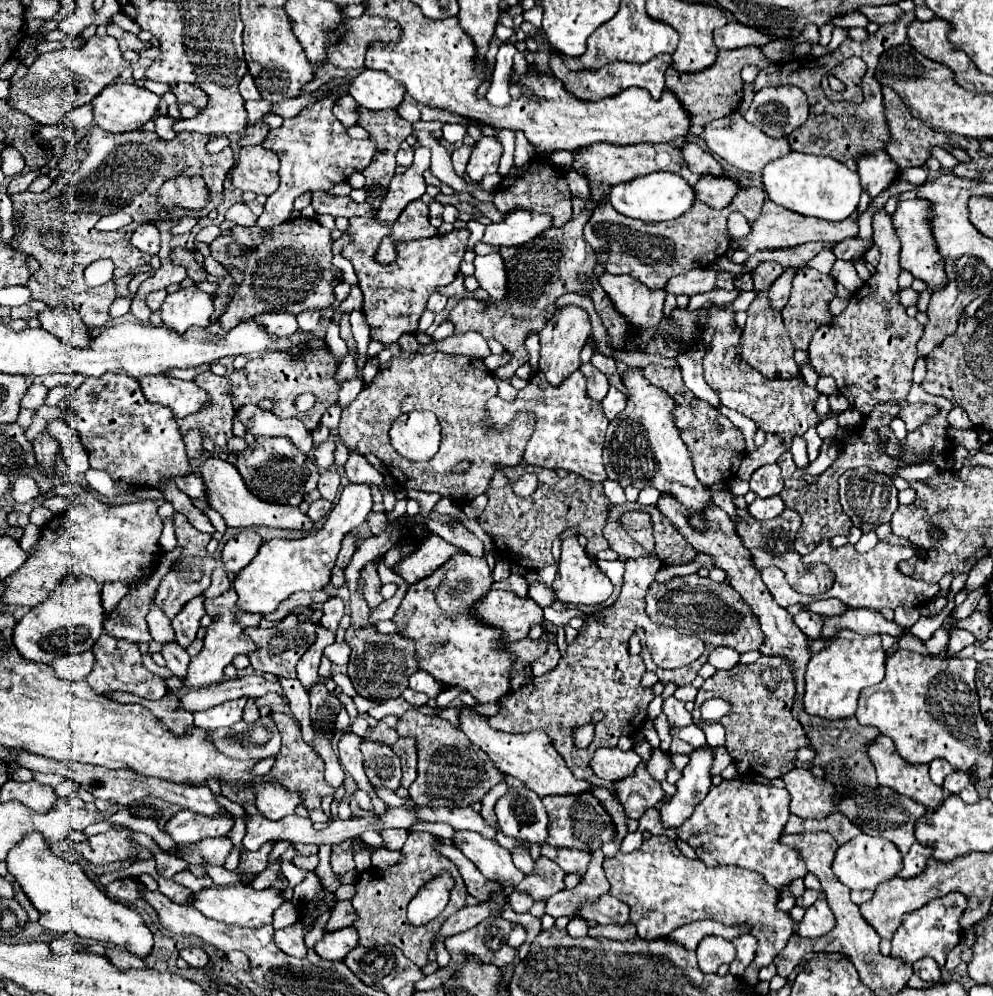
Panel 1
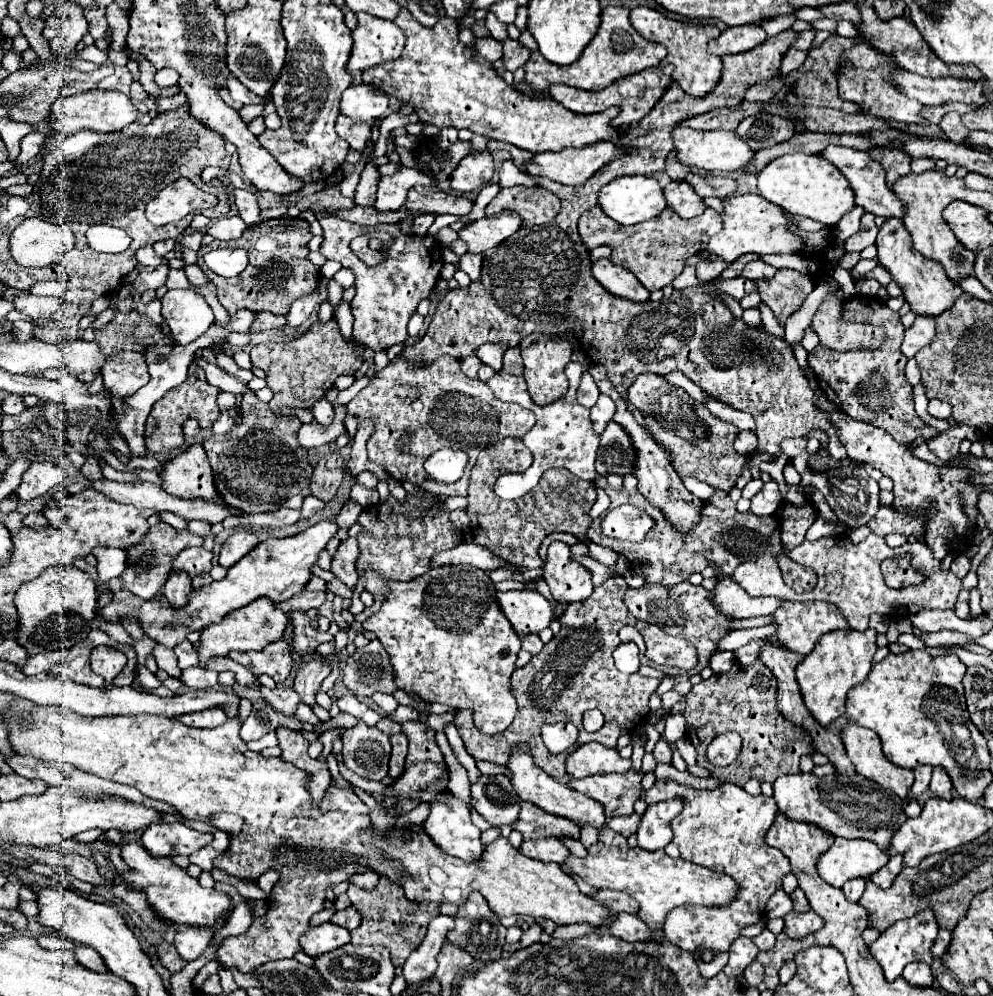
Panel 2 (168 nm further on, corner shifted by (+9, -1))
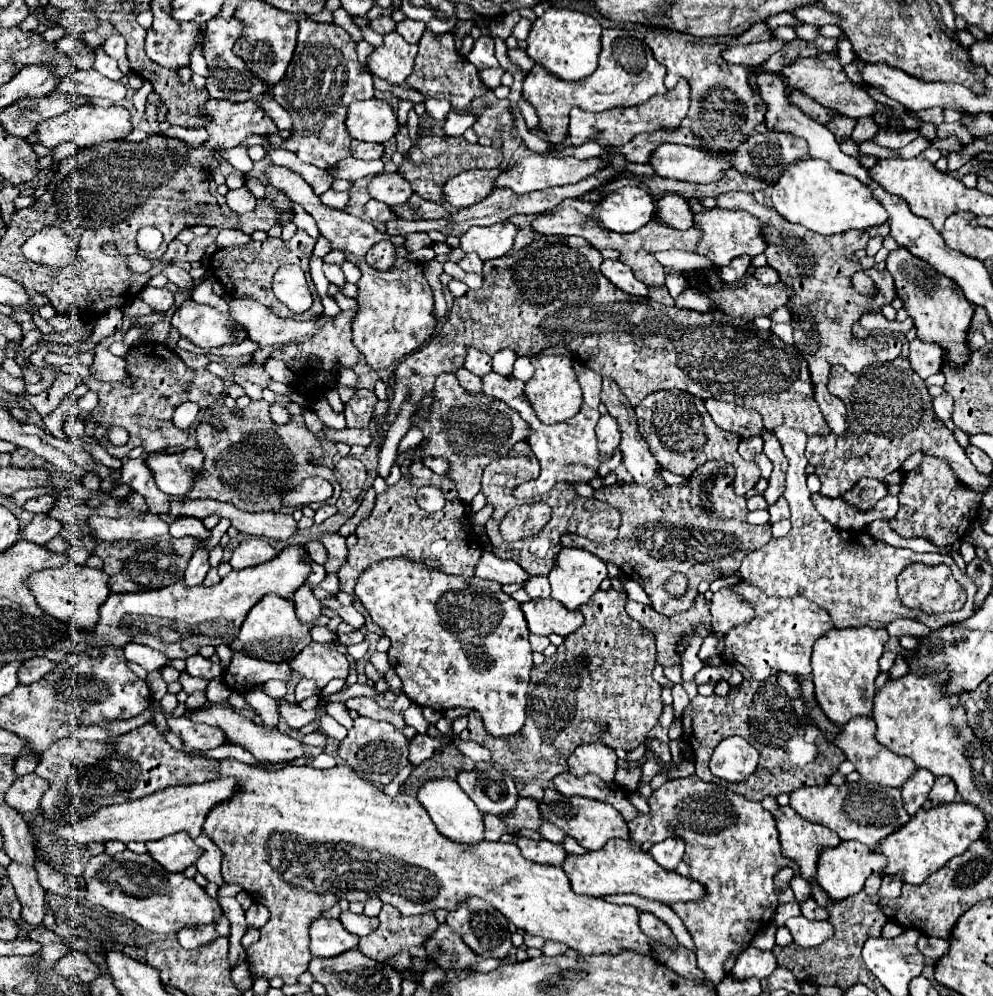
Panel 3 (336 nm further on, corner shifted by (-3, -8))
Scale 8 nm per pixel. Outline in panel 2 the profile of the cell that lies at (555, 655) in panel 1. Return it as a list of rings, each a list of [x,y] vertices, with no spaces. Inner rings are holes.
[[[523,635],[521,637],[521,649],[529,651],[531,655],[537,655],[543,649],[543,641],[539,639],[539,635]]]

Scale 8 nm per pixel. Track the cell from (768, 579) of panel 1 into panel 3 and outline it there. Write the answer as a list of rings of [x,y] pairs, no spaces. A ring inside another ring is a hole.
[[[777,426],[771,430],[771,434],[777,438],[777,442],[783,448],[785,458],[789,460],[787,470],[787,488],[785,488],[785,500],[791,506],[791,532],[785,538],[769,540],[763,548],[757,548],[745,556],[741,564],[741,578],[761,588],[767,596],[805,596],[811,602],[825,608],[831,616],[831,622],[835,628],[851,628],[851,626],[871,626],[871,628],[885,628],[891,620],[897,618],[911,618],[921,620],[931,630],[943,628],[953,622],[961,622],[969,616],[973,616],[975,608],[975,594],[977,584],[965,576],[953,558],[943,552],[933,554],[917,554],[907,548],[893,548],[885,542],[875,540],[867,532],[853,532],[853,530],[841,530],[831,526],[813,506],[811,492],[807,488],[807,458],[805,458],[805,442],[807,436],[799,428],[789,426]],[[913,563],[926,565],[947,564],[951,566],[951,572],[955,580],[965,588],[967,602],[961,612],[951,614],[937,614],[937,616],[925,616],[917,610],[905,608],[905,604],[899,600],[897,594],[897,576],[905,570],[905,566]]]

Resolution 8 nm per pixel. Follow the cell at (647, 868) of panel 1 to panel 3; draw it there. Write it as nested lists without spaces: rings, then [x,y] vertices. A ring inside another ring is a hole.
[[[609,840],[601,850],[595,852],[585,852],[581,856],[569,854],[563,864],[563,872],[567,874],[571,888],[575,894],[587,894],[587,896],[609,896],[609,894],[639,894],[643,898],[651,898],[663,904],[673,904],[673,902],[689,902],[689,900],[699,900],[705,894],[705,888],[691,880],[683,878],[675,872],[663,870],[651,854],[643,852],[641,846],[633,840]]]

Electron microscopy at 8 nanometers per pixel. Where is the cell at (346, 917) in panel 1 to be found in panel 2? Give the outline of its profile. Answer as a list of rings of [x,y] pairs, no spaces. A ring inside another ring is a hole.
[[[347,907],[347,909],[343,909],[343,911],[337,911],[333,917],[331,917],[331,923],[335,923],[335,925],[341,925],[341,927],[345,927],[345,929],[355,929],[357,925],[359,925],[359,921],[361,921],[361,915],[359,915],[359,911],[355,909],[355,907]]]

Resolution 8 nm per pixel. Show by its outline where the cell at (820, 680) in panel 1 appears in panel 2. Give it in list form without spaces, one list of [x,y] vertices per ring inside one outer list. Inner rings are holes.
[[[867,629],[867,631],[853,631],[853,633],[845,633],[845,631],[831,631],[825,633],[819,643],[815,645],[815,649],[797,665],[797,683],[805,701],[805,707],[809,709],[809,713],[815,717],[815,721],[819,725],[829,725],[831,721],[835,721],[837,717],[841,717],[845,713],[845,699],[847,699],[847,691],[853,689],[855,685],[863,683],[867,679],[867,675],[871,673],[873,667],[873,655],[877,651],[875,645],[875,629]]]

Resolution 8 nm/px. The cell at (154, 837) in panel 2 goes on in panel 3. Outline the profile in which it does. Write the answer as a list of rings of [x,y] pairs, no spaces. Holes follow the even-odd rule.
[[[177,832],[165,840],[155,840],[145,846],[149,856],[169,872],[183,872],[201,856],[201,848],[185,832]]]

